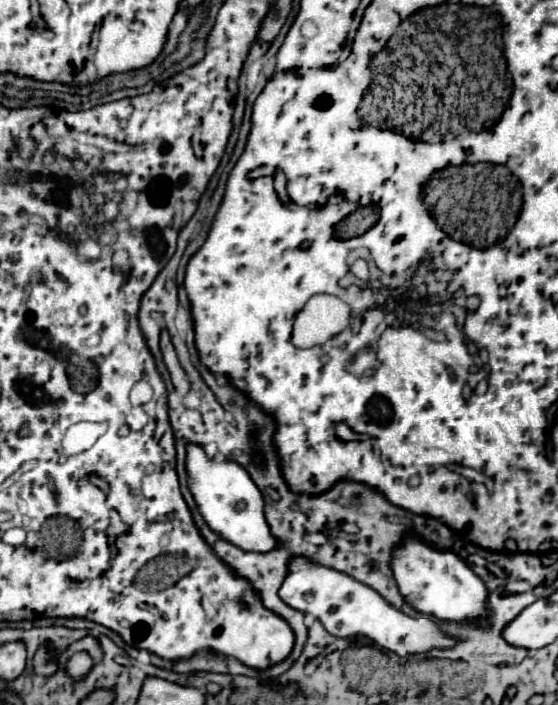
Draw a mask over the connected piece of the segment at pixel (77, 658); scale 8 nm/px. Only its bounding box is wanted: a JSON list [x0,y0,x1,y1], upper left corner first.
[66,652,94,680]

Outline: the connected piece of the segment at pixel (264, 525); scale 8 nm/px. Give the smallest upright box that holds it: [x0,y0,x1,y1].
[186,444,276,552]

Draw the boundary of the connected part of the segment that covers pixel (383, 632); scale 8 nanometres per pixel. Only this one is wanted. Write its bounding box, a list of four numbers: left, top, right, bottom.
[280,556,454,656]

